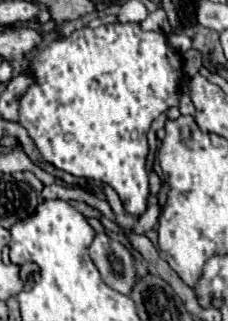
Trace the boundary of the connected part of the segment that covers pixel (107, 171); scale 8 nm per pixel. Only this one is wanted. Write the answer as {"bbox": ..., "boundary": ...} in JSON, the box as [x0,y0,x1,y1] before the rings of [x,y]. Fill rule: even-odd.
{"bbox":[18,23,184,215],"boundary":[[[108,23],[96,29],[82,27],[40,49],[32,57],[26,73],[34,83],[20,97],[18,123],[28,131],[42,159],[70,175],[108,183],[120,195],[130,215],[142,215],[148,205],[146,133],[160,113],[178,107],[178,87],[184,75],[182,57],[170,47],[166,35],[142,31],[138,23]]]}

